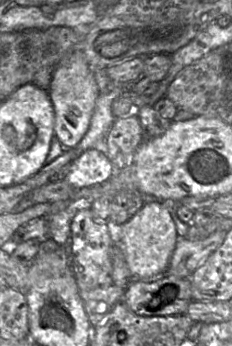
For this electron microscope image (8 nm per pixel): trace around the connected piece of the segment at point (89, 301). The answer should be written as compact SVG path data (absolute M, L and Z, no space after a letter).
M116 285L80 290L84 308L92 326L100 323L123 300L125 289Z

